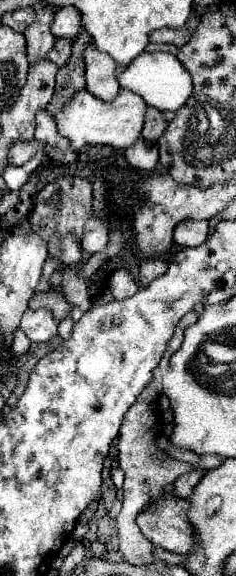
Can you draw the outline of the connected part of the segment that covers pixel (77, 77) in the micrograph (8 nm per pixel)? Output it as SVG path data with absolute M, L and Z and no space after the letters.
M81 24L79 34L73 42L73 54L71 54L67 66L59 68L59 72L57 72L55 96L47 106L51 116L55 116L57 110L61 110L61 106L65 106L65 102L69 102L69 98L73 98L73 94L77 94L79 90L85 88L85 58L83 58L83 52L89 44L93 44L91 36Z

